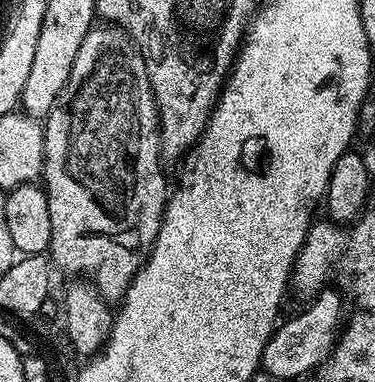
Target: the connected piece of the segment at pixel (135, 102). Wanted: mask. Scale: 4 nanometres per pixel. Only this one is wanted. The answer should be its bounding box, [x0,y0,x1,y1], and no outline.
[41,25,169,304]

